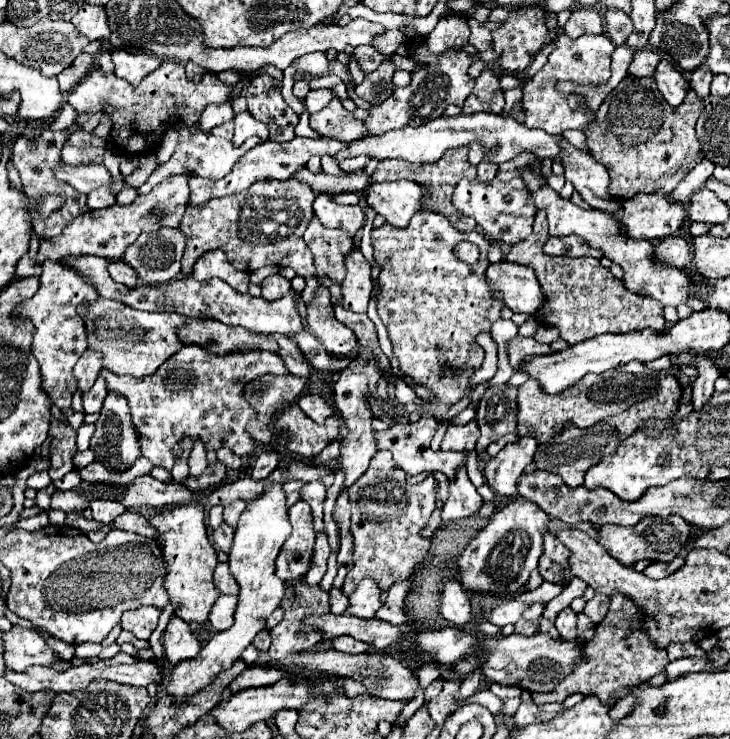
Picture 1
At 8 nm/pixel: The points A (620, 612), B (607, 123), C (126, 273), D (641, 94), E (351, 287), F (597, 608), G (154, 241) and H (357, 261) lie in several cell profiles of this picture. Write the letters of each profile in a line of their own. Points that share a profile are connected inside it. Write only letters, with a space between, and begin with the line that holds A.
A
B D
C
E H
F
G

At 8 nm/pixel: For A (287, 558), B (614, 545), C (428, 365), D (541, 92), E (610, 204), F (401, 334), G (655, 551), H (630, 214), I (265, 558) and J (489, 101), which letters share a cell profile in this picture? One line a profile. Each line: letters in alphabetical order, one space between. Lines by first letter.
A
B G
C F
D
E
H
I
J

